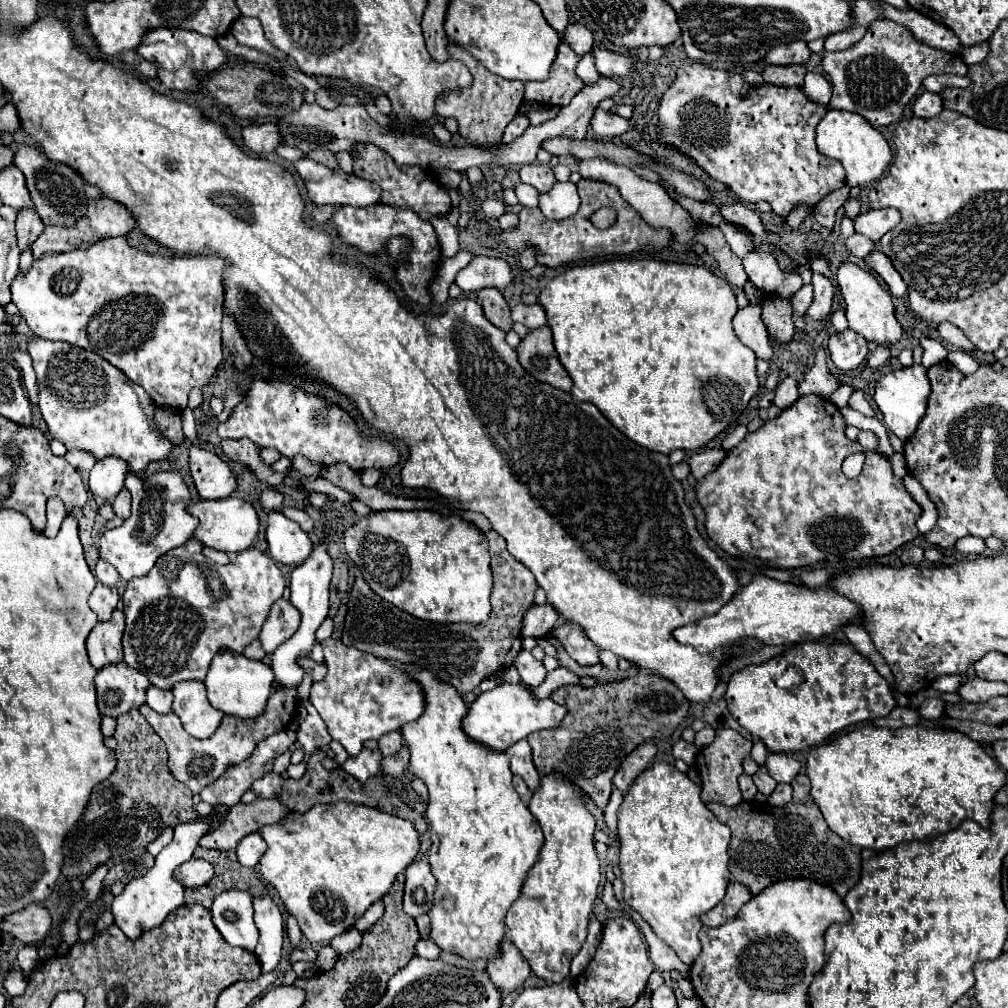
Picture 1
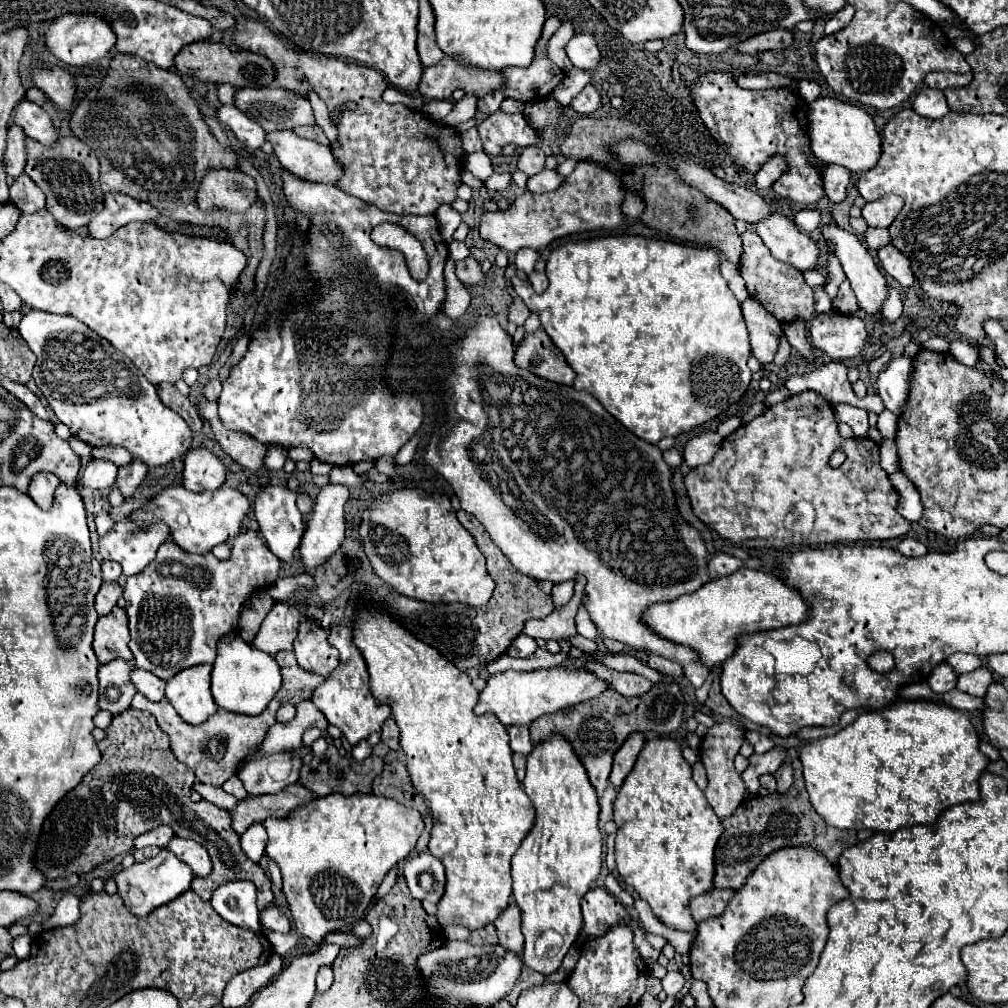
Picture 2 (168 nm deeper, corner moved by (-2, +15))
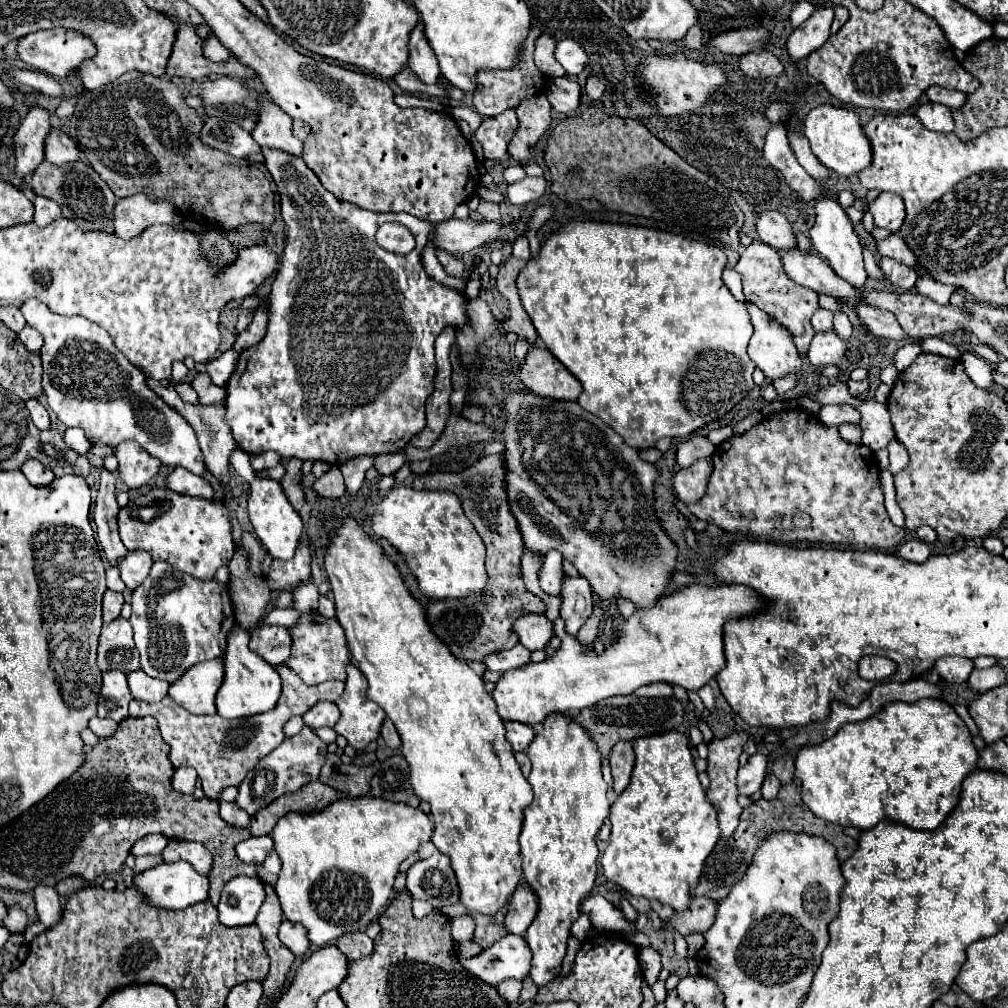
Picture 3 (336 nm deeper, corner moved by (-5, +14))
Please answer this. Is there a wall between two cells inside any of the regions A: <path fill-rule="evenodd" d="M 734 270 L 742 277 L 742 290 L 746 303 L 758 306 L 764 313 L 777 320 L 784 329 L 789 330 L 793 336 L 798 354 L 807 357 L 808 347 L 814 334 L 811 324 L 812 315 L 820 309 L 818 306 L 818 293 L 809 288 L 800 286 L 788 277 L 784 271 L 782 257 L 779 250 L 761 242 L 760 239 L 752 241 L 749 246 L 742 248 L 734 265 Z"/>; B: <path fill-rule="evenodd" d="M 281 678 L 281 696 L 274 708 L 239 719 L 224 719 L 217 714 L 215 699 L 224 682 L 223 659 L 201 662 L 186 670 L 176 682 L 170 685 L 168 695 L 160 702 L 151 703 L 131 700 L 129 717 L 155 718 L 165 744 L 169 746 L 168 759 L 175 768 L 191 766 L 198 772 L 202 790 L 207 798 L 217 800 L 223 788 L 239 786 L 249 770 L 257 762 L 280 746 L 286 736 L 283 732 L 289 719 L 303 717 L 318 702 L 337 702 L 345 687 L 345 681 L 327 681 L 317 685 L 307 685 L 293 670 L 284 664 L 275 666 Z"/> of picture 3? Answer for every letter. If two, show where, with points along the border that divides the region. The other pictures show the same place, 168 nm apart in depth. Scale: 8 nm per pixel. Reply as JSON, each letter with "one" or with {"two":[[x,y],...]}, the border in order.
{"A":"one","B":{"two":[[168,695],[192,713],[216,714]]}}

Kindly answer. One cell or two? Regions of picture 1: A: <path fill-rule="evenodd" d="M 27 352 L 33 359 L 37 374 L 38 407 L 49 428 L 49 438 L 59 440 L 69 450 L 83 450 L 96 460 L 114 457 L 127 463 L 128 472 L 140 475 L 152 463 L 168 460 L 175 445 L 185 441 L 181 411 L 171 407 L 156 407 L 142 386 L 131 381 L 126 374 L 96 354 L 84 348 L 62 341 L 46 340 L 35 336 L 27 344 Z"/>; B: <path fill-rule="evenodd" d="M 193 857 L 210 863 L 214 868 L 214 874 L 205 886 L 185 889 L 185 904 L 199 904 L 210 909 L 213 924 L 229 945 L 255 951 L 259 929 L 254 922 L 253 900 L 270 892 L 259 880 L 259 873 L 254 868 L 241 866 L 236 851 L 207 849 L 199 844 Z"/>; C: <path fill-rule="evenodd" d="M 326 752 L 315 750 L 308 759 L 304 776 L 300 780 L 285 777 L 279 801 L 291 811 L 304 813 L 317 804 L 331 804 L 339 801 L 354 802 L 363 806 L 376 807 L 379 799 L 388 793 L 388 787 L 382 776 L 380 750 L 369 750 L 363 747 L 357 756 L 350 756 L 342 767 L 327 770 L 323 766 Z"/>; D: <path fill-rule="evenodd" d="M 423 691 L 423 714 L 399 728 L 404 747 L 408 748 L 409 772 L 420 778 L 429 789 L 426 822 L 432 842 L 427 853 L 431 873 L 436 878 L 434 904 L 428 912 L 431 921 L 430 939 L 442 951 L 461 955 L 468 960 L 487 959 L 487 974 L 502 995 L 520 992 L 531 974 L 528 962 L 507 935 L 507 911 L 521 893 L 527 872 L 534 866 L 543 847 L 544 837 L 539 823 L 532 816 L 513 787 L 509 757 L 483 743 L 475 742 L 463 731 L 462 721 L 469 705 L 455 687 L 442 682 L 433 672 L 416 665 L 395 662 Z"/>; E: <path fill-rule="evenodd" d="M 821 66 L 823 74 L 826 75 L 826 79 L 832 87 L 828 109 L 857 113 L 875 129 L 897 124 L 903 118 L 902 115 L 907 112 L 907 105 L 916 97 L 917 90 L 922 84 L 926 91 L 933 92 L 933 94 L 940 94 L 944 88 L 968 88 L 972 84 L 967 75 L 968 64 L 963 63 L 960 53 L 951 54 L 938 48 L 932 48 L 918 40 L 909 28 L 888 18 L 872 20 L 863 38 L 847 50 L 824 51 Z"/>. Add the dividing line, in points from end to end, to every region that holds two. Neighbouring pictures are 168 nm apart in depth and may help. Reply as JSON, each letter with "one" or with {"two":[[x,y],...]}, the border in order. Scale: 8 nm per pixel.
{"A":{"two":[[156,407],[153,412],[154,421],[159,426],[160,431],[174,445]]},"B":{"two":[[254,898],[244,890],[225,890],[212,901],[210,909]]},"C":{"two":[[341,767],[363,782],[372,776],[381,776]]},"D":{"two":[[506,933],[498,943],[497,954],[488,961]]},"E":{"two":[[967,76],[932,74],[922,83]]}}

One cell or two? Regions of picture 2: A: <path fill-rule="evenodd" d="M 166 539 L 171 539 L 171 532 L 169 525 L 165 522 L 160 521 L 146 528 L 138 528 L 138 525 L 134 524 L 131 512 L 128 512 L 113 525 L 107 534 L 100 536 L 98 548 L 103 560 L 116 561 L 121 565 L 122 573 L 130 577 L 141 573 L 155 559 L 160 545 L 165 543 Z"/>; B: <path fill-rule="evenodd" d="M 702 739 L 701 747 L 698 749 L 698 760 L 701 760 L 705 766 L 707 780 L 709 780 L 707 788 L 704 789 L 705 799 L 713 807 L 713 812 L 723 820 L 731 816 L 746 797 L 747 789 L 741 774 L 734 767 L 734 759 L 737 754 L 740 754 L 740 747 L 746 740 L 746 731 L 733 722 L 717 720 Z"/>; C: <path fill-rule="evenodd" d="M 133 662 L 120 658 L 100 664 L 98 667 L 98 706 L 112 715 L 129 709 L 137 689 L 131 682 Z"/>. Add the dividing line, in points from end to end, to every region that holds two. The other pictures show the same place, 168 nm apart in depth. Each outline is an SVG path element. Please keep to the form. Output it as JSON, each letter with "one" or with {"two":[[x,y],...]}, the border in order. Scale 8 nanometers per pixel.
{"A":"one","B":"one","C":"one"}

